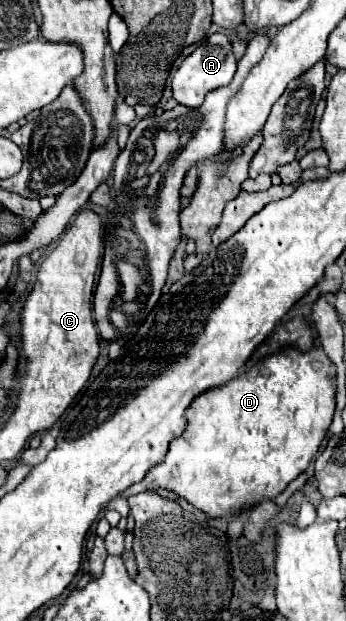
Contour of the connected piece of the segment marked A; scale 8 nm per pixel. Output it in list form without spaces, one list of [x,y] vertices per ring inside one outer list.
[[[213,33],[211,37],[207,37],[183,63],[181,67],[175,71],[173,75],[173,83],[171,83],[171,89],[173,89],[173,99],[179,103],[179,105],[185,105],[185,107],[199,107],[203,103],[203,97],[213,91],[213,89],[219,89],[223,85],[229,85],[233,75],[237,71],[237,61],[233,57],[233,51],[231,51],[231,43],[229,39],[223,35],[223,33]]]

